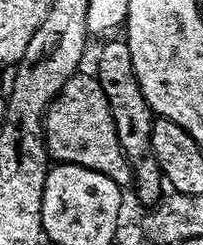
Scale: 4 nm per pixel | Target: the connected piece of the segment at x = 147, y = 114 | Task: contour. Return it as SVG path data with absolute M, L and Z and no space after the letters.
M126 41L107 42L100 48L97 77L105 92L105 100L109 100L109 112L113 116L117 140L131 162L133 191L135 190L136 196L144 202L144 207L150 208L164 197L165 179L151 151L153 111L137 84L137 76L133 72L133 60L129 56Z

